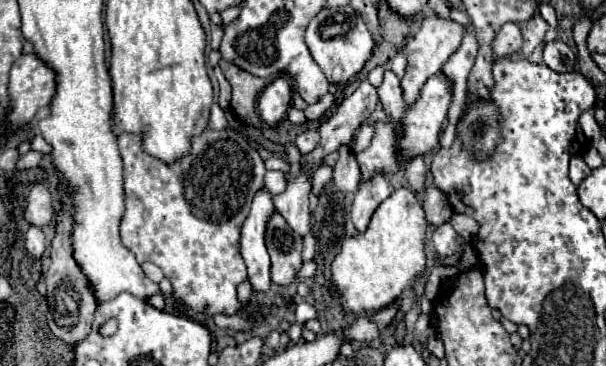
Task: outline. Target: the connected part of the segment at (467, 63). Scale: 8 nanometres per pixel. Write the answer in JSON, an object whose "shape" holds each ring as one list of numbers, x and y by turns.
{"shape":[[468,31,462,39,460,49,442,65,440,73,444,73,452,81,452,101,448,111,448,126,440,137,440,146,448,148,452,146,456,131,456,121,460,119,462,107,464,107,464,93,468,89,468,73,474,65,478,53,478,43,474,31]]}

